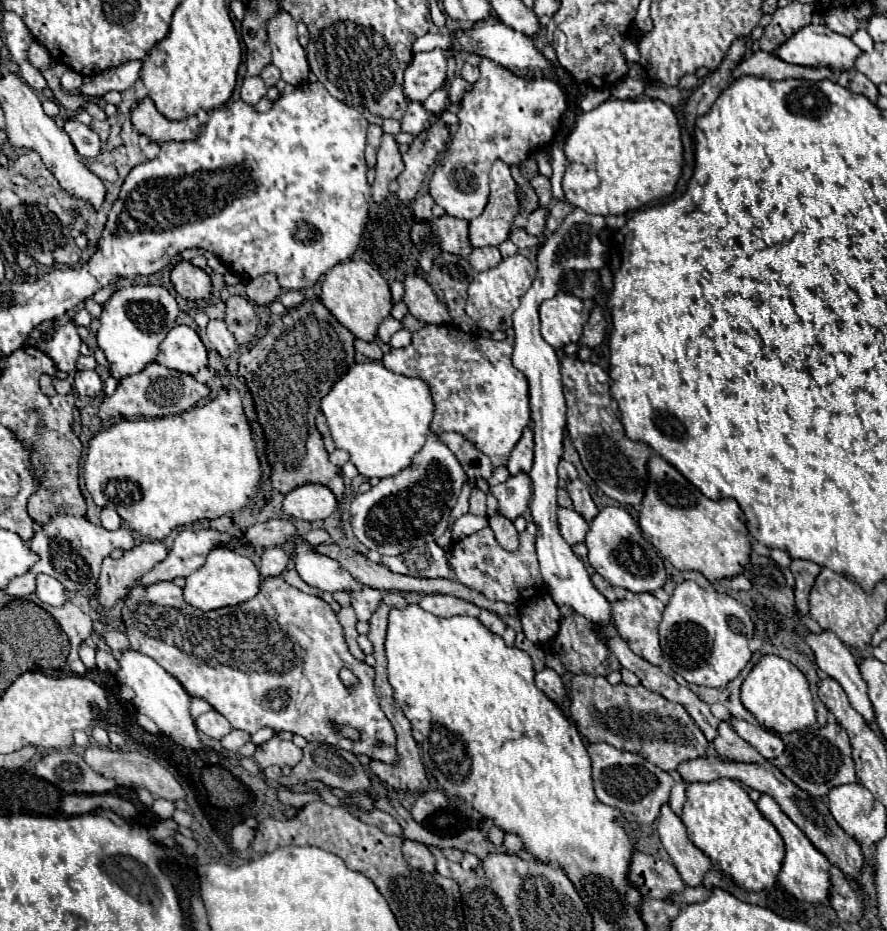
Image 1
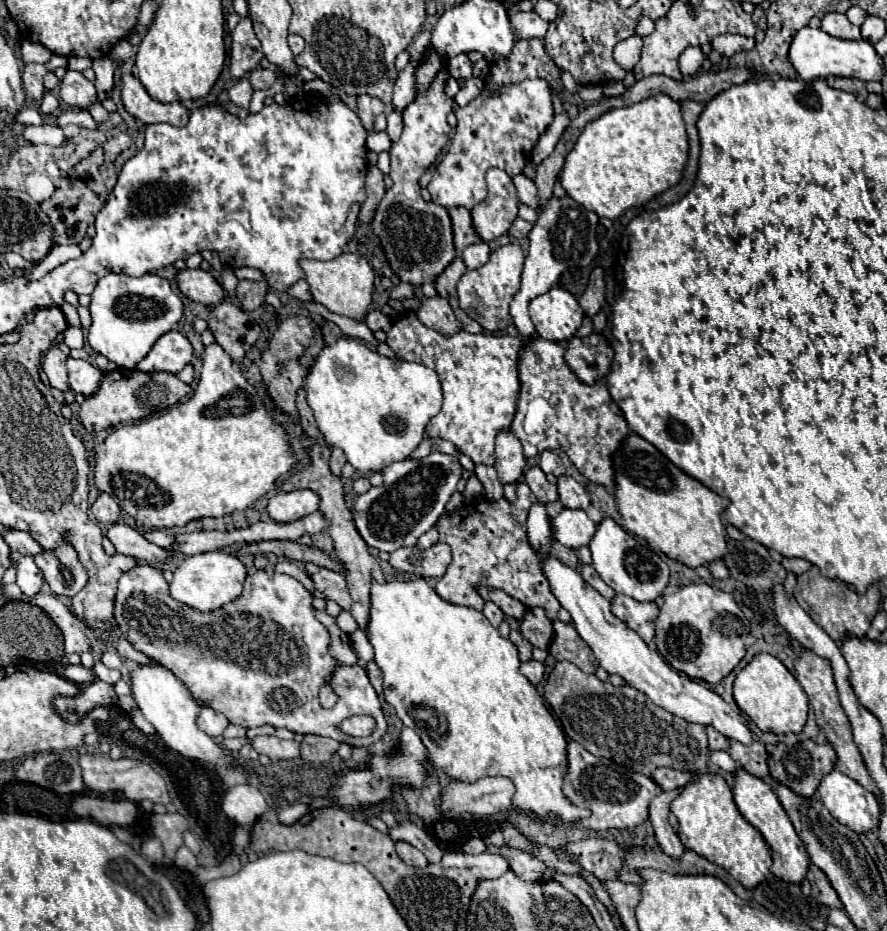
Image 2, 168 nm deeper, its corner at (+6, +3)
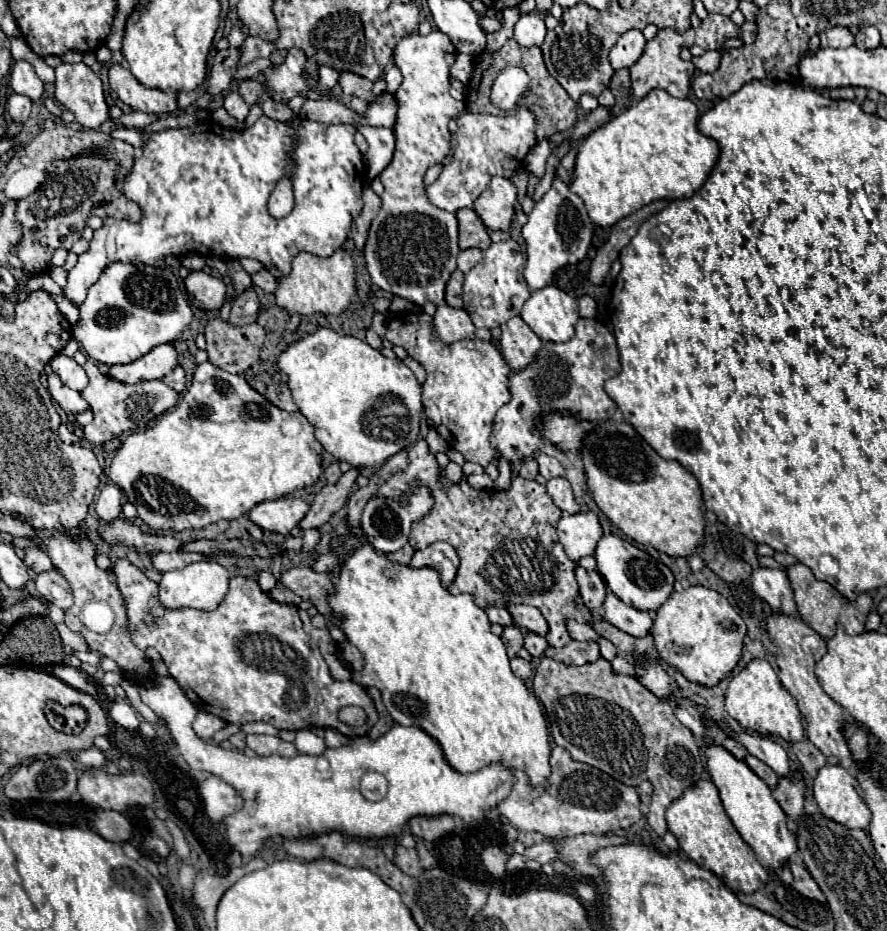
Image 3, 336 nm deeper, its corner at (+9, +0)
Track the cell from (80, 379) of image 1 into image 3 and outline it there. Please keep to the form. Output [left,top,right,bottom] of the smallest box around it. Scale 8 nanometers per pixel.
[51,354,87,390]

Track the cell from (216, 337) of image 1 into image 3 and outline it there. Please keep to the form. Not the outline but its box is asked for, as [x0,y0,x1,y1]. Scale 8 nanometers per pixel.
[109,362,323,532]

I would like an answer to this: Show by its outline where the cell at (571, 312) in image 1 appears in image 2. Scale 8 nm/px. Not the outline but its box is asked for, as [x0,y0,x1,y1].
[530,287,584,343]

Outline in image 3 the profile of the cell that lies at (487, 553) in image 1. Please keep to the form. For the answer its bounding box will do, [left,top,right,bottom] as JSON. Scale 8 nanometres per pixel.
[377,440,591,648]

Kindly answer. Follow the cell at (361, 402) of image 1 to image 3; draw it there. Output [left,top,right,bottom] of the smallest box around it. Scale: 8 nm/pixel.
[277,328,423,468]

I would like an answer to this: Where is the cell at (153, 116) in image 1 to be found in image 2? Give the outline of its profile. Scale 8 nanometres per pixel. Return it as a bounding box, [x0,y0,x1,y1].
[122,75,190,127]

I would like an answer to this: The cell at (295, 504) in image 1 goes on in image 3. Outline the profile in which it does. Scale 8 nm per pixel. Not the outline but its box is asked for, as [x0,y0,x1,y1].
[249,496,309,536]

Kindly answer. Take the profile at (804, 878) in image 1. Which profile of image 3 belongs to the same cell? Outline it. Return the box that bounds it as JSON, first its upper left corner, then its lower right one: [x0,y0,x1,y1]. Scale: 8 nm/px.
[705,744,797,870]

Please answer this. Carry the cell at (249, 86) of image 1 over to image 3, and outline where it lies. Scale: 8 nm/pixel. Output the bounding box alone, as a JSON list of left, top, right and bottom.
[223,90,249,120]

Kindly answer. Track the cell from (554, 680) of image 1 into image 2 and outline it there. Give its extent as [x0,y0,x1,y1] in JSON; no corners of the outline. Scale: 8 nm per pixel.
[520,659,544,685]

